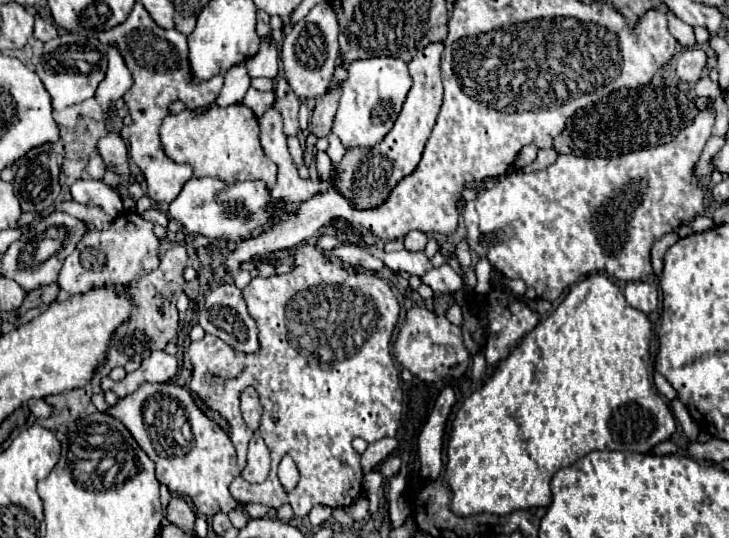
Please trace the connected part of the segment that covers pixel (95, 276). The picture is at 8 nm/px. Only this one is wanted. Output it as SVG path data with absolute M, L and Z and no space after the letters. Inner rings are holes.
M137 213L119 215L105 231L87 231L75 251L65 259L59 271L59 287L69 295L81 295L89 287L107 283L129 285L141 273L149 273L159 265L159 239L153 235L153 225Z

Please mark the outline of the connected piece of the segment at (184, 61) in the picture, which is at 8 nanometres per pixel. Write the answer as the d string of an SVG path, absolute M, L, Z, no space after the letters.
M135 3L129 19L113 27L111 31L101 33L99 41L103 45L115 43L123 51L123 59L129 71L133 73L135 83L123 95L123 101L125 101L125 107L129 109L133 125L129 129L121 129L121 137L129 143L129 155L145 173L145 179L149 185L147 195L155 201L171 203L171 199L179 195L183 183L193 177L193 171L189 165L179 165L167 157L159 139L159 127L163 119L169 115L169 105L177 99L183 101L185 107L191 111L203 105L211 105L223 87L223 77L213 77L211 81L193 83L187 35L183 35L177 29L167 31L159 27L141 3Z

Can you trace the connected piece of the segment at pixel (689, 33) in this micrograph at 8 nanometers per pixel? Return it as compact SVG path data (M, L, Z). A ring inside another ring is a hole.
M667 11L665 17L667 17L667 23L669 23L669 33L671 33L681 45L685 45L685 47L693 47L693 45L695 45L693 27L687 25L687 23L683 23L683 21L681 21L675 13L671 13L671 11Z

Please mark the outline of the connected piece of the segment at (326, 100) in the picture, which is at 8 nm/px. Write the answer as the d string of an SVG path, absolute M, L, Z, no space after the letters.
M339 57L339 63L335 67L335 73L331 77L329 89L325 91L325 95L321 95L317 99L317 105L311 113L311 123L309 123L309 131L315 133L317 137L327 137L327 133L331 131L333 119L335 119L335 107L339 101L339 91L341 91L341 83L347 79L347 69L343 65L343 57Z

